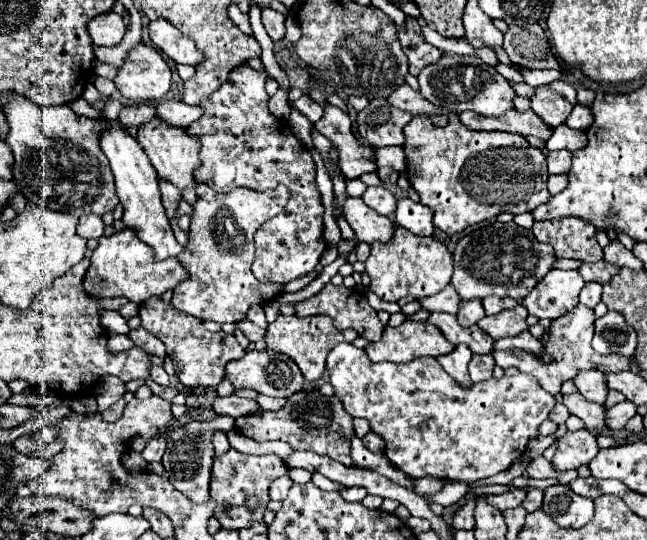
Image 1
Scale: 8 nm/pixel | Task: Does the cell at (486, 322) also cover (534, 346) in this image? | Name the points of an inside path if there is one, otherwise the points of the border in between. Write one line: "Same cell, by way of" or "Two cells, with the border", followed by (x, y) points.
Two cells, with the border (495, 340), (504, 339), (507, 337), (514, 337), (515, 335), (520, 335), (523, 331), (528, 329)

